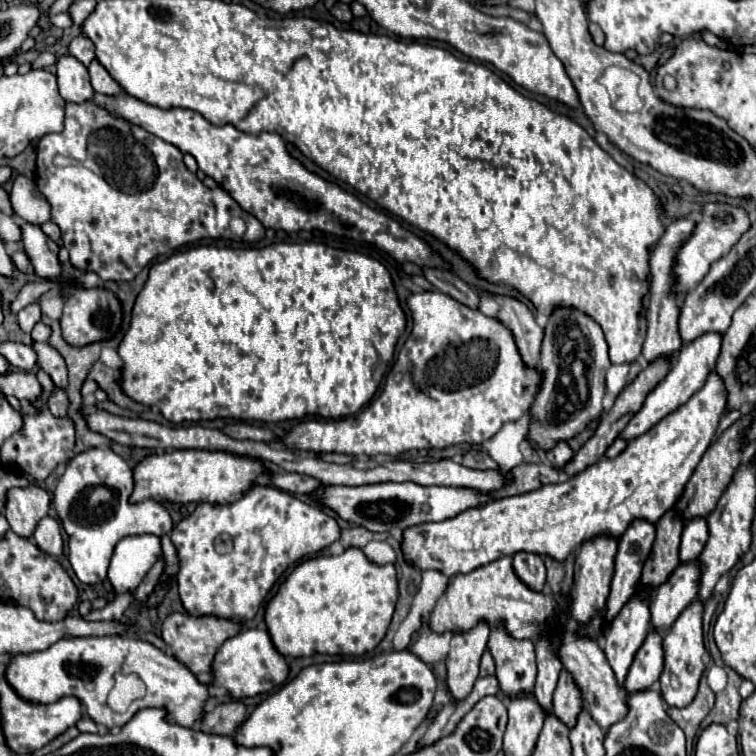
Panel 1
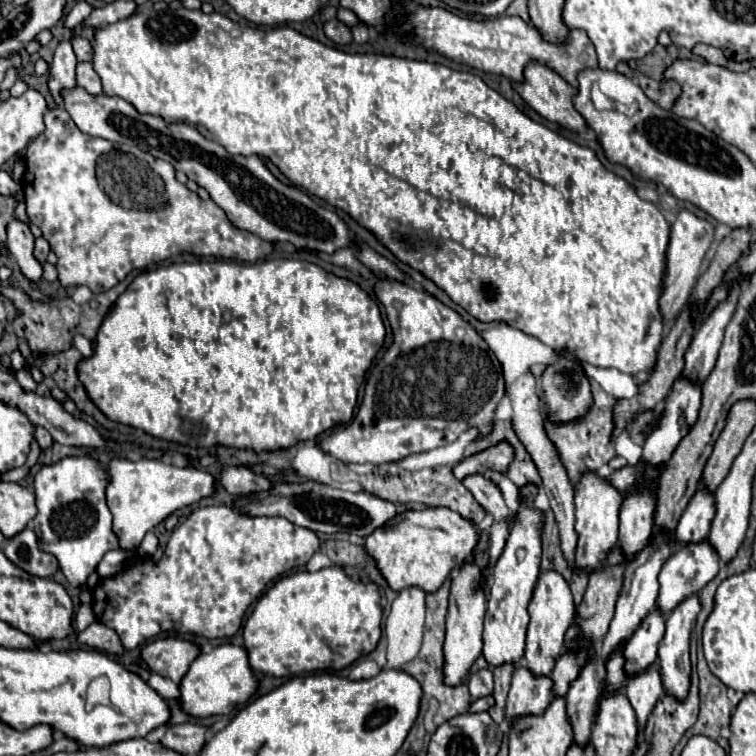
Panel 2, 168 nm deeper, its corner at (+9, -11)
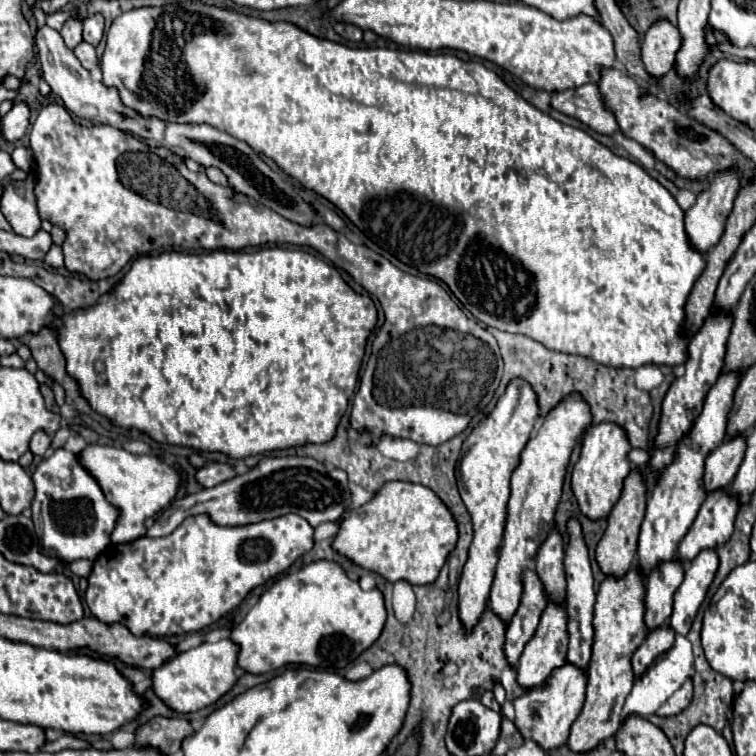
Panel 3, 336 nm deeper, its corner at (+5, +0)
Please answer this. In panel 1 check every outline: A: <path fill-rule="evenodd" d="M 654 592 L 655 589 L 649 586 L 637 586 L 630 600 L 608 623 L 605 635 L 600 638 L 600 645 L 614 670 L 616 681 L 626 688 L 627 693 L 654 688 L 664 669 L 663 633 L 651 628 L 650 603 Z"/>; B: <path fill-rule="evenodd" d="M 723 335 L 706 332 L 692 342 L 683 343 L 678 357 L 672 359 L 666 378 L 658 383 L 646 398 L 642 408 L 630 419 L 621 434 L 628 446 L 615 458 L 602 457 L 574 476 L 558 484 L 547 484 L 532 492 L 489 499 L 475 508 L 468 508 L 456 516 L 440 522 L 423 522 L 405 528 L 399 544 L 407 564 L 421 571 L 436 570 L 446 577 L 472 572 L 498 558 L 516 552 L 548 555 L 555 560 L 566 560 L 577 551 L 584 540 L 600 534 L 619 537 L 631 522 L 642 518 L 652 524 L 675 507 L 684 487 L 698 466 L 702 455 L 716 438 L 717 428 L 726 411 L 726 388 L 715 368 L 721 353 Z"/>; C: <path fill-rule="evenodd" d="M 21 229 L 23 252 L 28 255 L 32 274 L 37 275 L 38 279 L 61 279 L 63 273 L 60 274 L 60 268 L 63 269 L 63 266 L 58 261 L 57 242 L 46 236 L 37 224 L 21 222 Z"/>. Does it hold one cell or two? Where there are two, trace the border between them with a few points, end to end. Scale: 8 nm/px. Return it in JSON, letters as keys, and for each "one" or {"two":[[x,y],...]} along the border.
{"A":{"two":[[650,626],[641,641],[641,645],[633,656],[633,660],[622,682],[623,684]]},"B":{"two":[[714,371],[707,376],[703,384],[682,405],[662,417],[650,429],[628,441]]},"C":"one"}

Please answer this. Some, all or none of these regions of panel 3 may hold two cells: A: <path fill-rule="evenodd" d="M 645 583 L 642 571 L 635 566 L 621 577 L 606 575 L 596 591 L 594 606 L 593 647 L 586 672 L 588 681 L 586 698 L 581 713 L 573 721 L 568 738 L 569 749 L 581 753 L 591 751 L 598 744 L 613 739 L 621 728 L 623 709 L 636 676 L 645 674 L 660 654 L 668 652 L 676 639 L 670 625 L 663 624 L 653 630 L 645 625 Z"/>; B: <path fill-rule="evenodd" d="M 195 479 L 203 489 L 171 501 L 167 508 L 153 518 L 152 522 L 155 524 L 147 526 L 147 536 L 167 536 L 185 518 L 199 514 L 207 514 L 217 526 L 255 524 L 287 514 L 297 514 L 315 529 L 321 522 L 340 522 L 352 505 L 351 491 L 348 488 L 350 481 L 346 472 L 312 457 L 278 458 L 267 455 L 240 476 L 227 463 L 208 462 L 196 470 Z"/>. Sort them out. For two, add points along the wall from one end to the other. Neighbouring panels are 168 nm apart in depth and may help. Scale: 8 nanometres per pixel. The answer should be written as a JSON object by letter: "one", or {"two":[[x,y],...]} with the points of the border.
{"A":{"two":[[650,631],[632,654],[631,666],[635,676]]},"B":{"two":[[236,475],[219,483],[203,489]]}}

